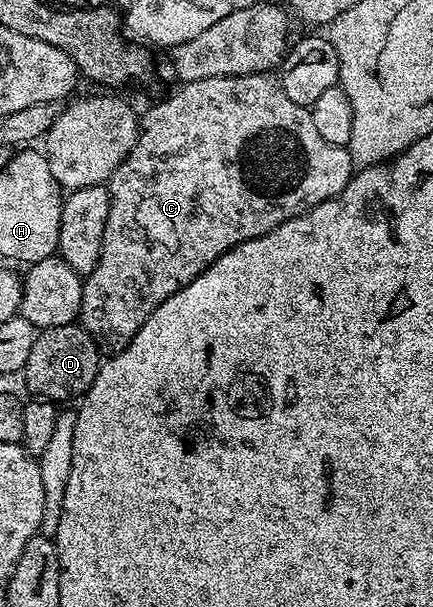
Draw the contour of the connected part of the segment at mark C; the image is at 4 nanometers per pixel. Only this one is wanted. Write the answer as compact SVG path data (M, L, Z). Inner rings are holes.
M274 72L197 79L195 82L180 84L178 87L180 89L176 93L169 94L164 101L157 102L147 114L142 114L139 122L139 137L135 141L135 146L131 148L126 159L115 168L115 173L109 182L111 206L109 219L105 223L101 255L95 270L86 274L83 283L83 302L78 316L83 329L89 331L92 339L99 344L100 350L107 355L120 353L133 339L133 335L141 331L145 319L149 319L149 315L153 315L153 311L157 311L157 307L165 303L169 295L181 291L181 287L197 279L197 275L204 273L219 257L225 257L233 247L257 239L273 231L281 223L338 197L339 192L347 186L353 175L351 150L341 145L325 143L324 137L318 133L313 123L310 108L293 103L293 99L285 95L282 80Z

